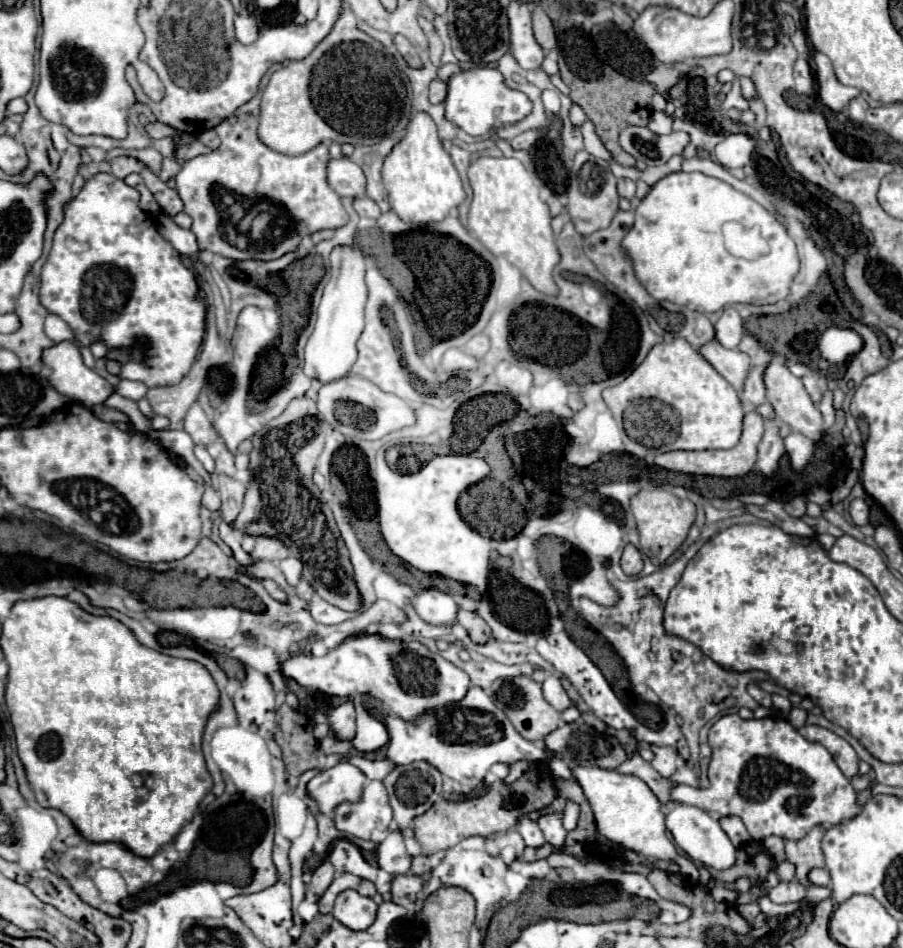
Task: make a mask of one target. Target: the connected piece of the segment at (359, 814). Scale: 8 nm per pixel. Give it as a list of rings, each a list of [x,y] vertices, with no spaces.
[[[381,780],[365,784],[361,800],[357,804],[339,804],[333,810],[333,822],[339,832],[369,840],[371,832],[379,824],[379,830],[387,830],[391,822],[391,804]]]

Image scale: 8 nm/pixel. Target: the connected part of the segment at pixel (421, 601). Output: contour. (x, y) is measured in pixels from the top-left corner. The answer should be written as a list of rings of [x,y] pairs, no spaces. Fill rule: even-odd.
[[[435,588],[417,590],[415,598],[411,600],[411,606],[425,622],[431,622],[431,624],[449,626],[457,614],[457,604],[453,596]]]

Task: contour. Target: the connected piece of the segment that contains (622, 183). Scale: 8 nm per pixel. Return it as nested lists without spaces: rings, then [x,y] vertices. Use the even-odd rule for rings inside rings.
[[[619,178],[617,180],[617,192],[619,192],[619,196],[631,200],[635,196],[635,182],[629,178]]]

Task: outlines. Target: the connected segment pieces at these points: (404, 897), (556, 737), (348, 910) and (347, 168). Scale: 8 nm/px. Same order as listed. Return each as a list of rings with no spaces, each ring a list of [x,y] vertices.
[[[403,874],[403,876],[395,876],[391,882],[391,896],[393,902],[399,906],[409,906],[415,902],[417,894],[421,892],[423,882],[419,876],[413,874]]]
[[[565,724],[565,726],[557,728],[557,730],[553,730],[551,734],[545,736],[547,750],[553,752],[553,754],[561,754],[565,750],[565,746],[567,746],[569,736],[571,736],[571,724]]]
[[[345,890],[337,896],[331,914],[335,920],[339,920],[351,930],[365,930],[373,924],[375,912],[377,904],[371,898],[361,896],[355,890]]]
[[[349,158],[341,160],[331,160],[327,166],[327,180],[329,186],[339,194],[339,196],[365,196],[365,176],[363,170],[353,164]]]

